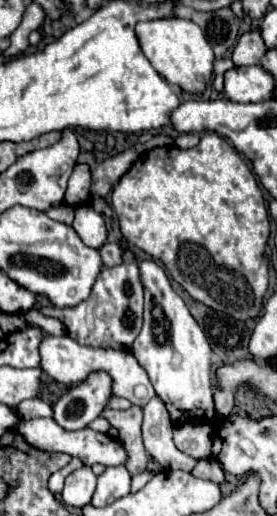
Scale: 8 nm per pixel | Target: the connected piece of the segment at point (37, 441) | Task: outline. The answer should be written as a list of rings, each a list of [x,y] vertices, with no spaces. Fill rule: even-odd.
[[[37,418],[37,420],[21,420],[17,430],[25,436],[25,440],[41,450],[47,452],[65,452],[71,454],[79,460],[83,460],[83,464],[93,466],[93,464],[103,464],[103,466],[119,466],[125,464],[127,454],[123,444],[117,438],[111,438],[109,434],[101,434],[95,432],[91,428],[81,428],[81,430],[65,430],[61,428],[53,418]]]

